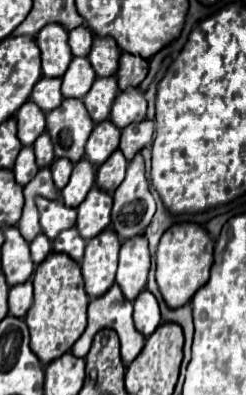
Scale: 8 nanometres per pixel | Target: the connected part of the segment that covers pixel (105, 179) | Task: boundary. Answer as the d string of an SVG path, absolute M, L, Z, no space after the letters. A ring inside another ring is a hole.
M117 149L99 169L97 169L97 187L105 193L113 193L123 177L125 177L125 167L127 167L127 159L123 157L123 153Z

